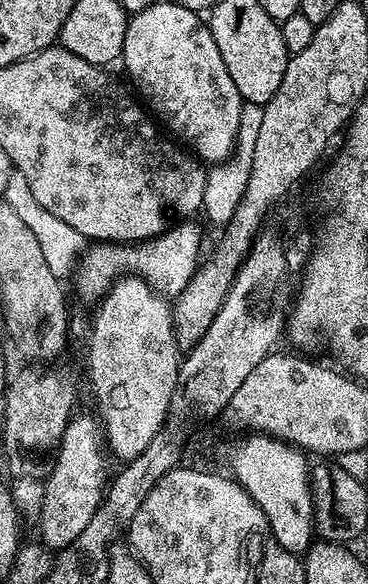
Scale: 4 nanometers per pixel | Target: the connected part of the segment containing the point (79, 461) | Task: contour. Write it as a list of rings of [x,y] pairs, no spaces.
[[[85,414],[78,418],[77,415],[70,417],[61,437],[61,444],[55,451],[55,461],[45,485],[41,516],[35,523],[36,529],[41,529],[39,541],[46,551],[60,552],[67,549],[75,536],[79,536],[79,532],[83,532],[83,528],[91,524],[91,516],[95,516],[104,499],[107,489],[107,446],[103,441],[102,427],[94,422]]]

